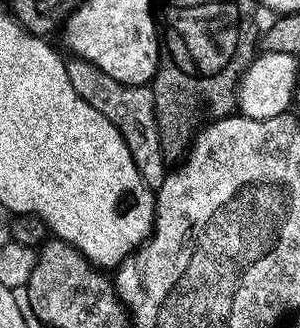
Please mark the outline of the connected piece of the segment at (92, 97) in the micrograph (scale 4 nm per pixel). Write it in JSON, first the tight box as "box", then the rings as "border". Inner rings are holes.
{"box":[67,58,169,188],"border":[[[84,58],[68,61],[67,71],[73,88],[77,88],[77,96],[81,96],[81,100],[93,104],[93,108],[97,108],[97,112],[101,112],[101,116],[105,116],[115,125],[117,132],[121,132],[144,181],[148,186],[158,188],[163,183],[163,179],[167,177],[169,166],[164,159],[163,149],[159,143],[159,133],[155,123],[155,101],[150,89],[147,86],[121,84],[117,80],[113,80],[113,76],[98,70],[93,63],[86,62]]]}

